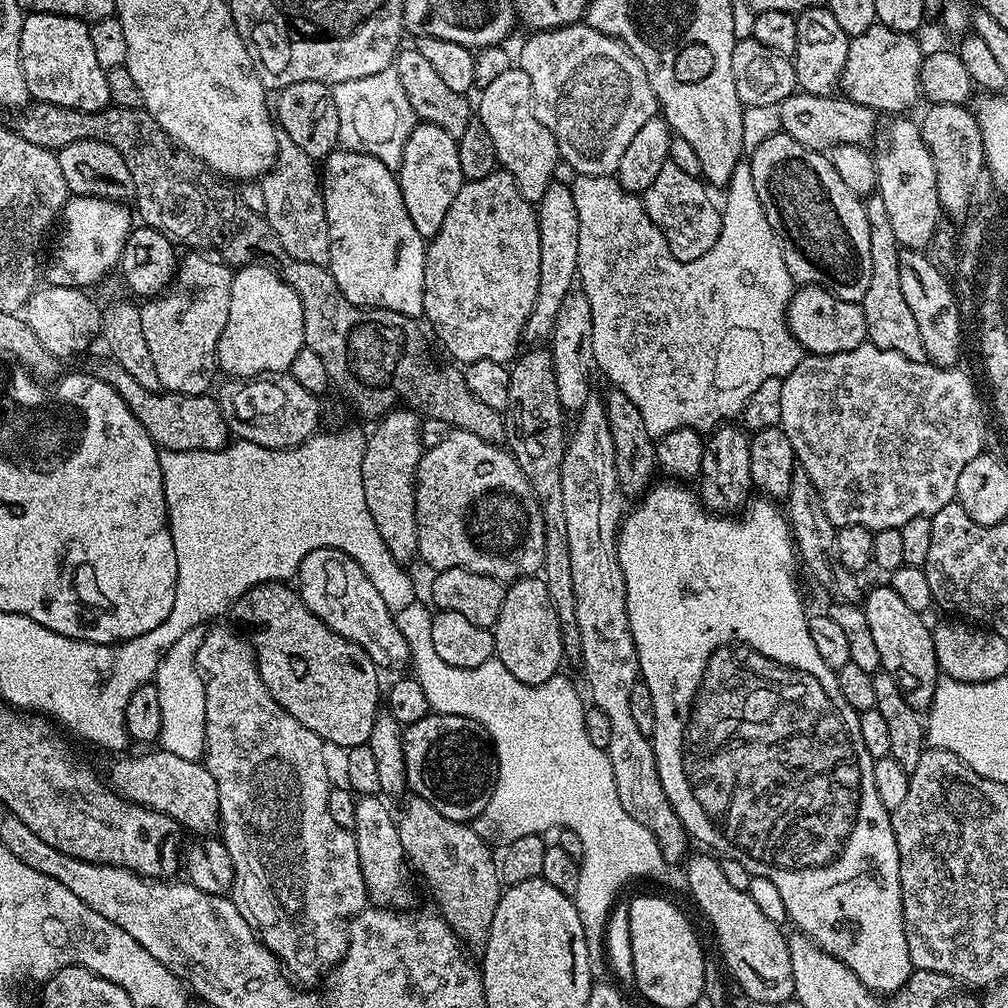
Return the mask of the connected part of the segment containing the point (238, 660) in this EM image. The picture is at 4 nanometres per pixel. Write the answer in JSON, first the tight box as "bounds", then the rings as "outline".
{"bounds":[196,627,370,986],"outline":[[[209,627],[205,631],[202,646],[198,646],[196,666],[200,669],[201,676],[204,677],[204,689],[206,690],[206,734],[204,735],[202,763],[210,770],[210,774],[214,774],[220,807],[218,832],[230,854],[230,862],[234,866],[234,882],[230,899],[232,905],[238,910],[238,914],[242,914],[242,918],[246,918],[248,925],[258,933],[260,941],[280,959],[281,965],[301,985],[316,986],[320,975],[323,972],[331,973],[344,956],[344,951],[348,949],[348,933],[345,925],[343,923],[340,925],[340,920],[351,921],[352,917],[364,911],[370,904],[366,882],[362,878],[362,866],[358,862],[358,846],[351,831],[338,826],[338,822],[330,818],[330,809],[326,806],[330,781],[328,781],[328,764],[324,761],[324,751],[326,751],[324,741],[318,734],[314,734],[314,730],[306,730],[306,726],[302,726],[298,718],[294,718],[286,710],[282,710],[278,702],[274,702],[274,698],[266,690],[256,669],[256,653],[253,652],[251,644],[239,631],[228,628],[211,629]]]}

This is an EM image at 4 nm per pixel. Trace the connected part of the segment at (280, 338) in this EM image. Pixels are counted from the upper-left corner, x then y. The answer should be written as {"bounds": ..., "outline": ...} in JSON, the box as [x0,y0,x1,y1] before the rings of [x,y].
{"bounds":[216,263,304,378],"outline":[[[258,263],[245,264],[244,267],[235,269],[232,277],[232,285],[230,286],[230,314],[227,315],[226,326],[218,338],[216,363],[219,371],[228,378],[251,378],[253,376],[266,376],[274,372],[287,373],[291,362],[294,361],[294,356],[298,354],[302,347],[304,347],[304,327],[302,326],[302,302],[298,298],[298,294],[294,294],[294,290],[290,290],[290,286],[286,286],[286,282],[277,272],[272,272],[269,268],[264,268]]]}

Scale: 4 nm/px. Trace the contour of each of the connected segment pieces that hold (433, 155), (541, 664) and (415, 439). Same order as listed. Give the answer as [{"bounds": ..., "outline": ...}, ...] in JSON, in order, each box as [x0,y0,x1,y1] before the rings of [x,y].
[{"bounds":[398,122,466,238],"outline":[[[420,122],[412,129],[410,138],[406,138],[406,146],[402,150],[398,169],[402,198],[406,202],[410,222],[414,222],[414,230],[425,238],[438,234],[446,218],[446,210],[450,210],[450,202],[458,198],[458,190],[466,183],[462,165],[458,162],[456,141],[457,137],[446,134],[442,126]]]},{"bounds":[494,575,565,684],"outline":[[[539,575],[521,576],[519,580],[511,581],[507,585],[502,610],[494,625],[494,635],[496,638],[495,659],[500,660],[502,666],[506,666],[506,670],[510,670],[510,674],[514,674],[514,678],[518,678],[520,682],[527,684],[546,682],[561,671],[560,663],[565,663],[558,614],[554,610],[554,602],[550,602],[550,590],[546,590],[544,581]]]},{"bounds":[362,407,422,566],"outline":[[[411,407],[393,408],[380,417],[372,433],[367,433],[362,454],[362,490],[366,490],[366,507],[370,509],[370,518],[374,518],[374,526],[378,526],[378,534],[382,534],[382,542],[386,542],[386,550],[390,550],[392,557],[403,566],[410,565],[412,559],[415,561],[420,550],[416,521],[416,468],[420,465],[422,455],[421,421]]]}]

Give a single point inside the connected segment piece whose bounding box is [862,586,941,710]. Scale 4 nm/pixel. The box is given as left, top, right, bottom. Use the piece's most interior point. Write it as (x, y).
(905, 644)

